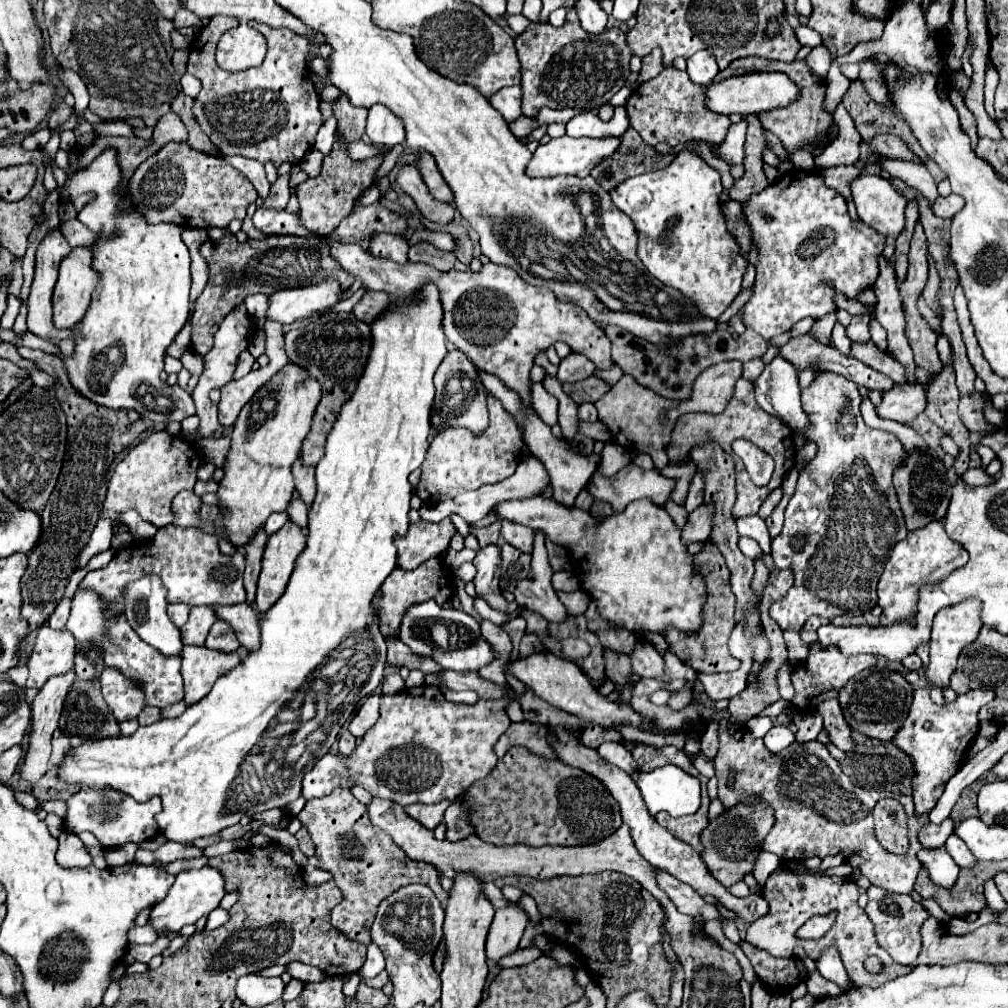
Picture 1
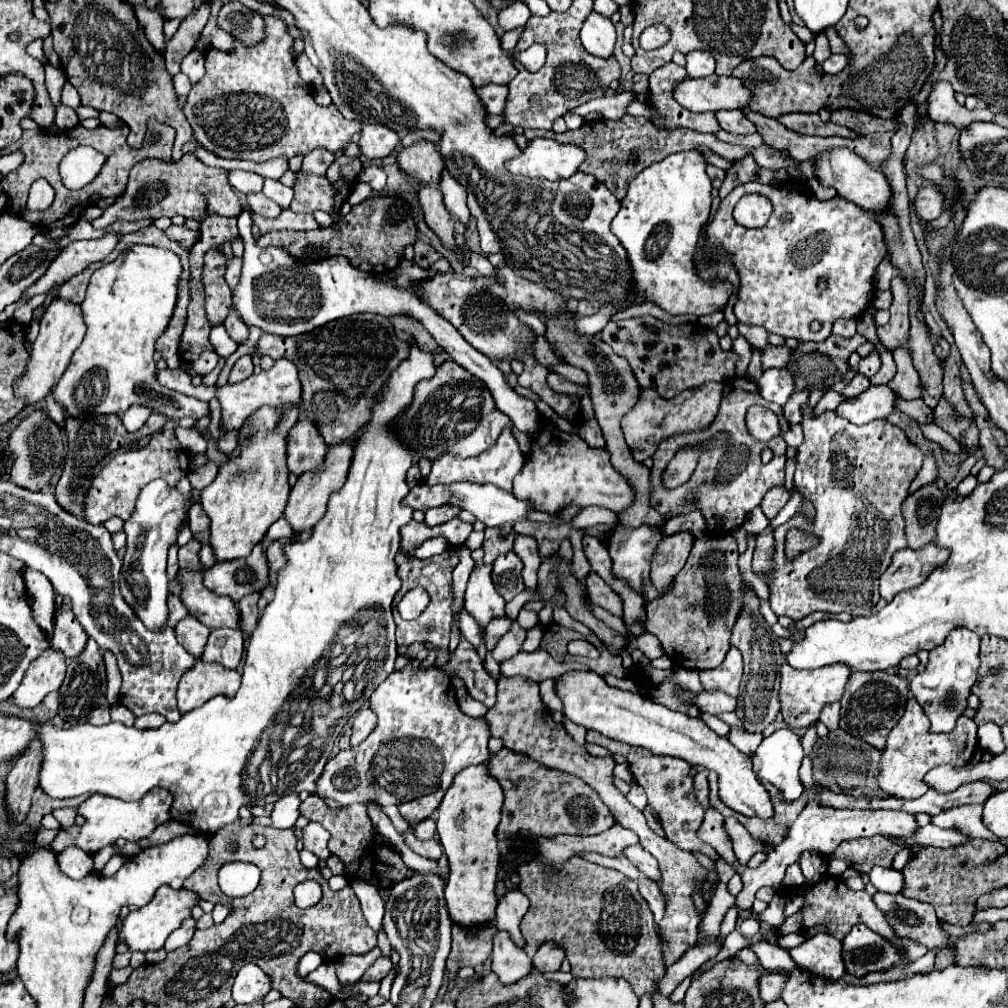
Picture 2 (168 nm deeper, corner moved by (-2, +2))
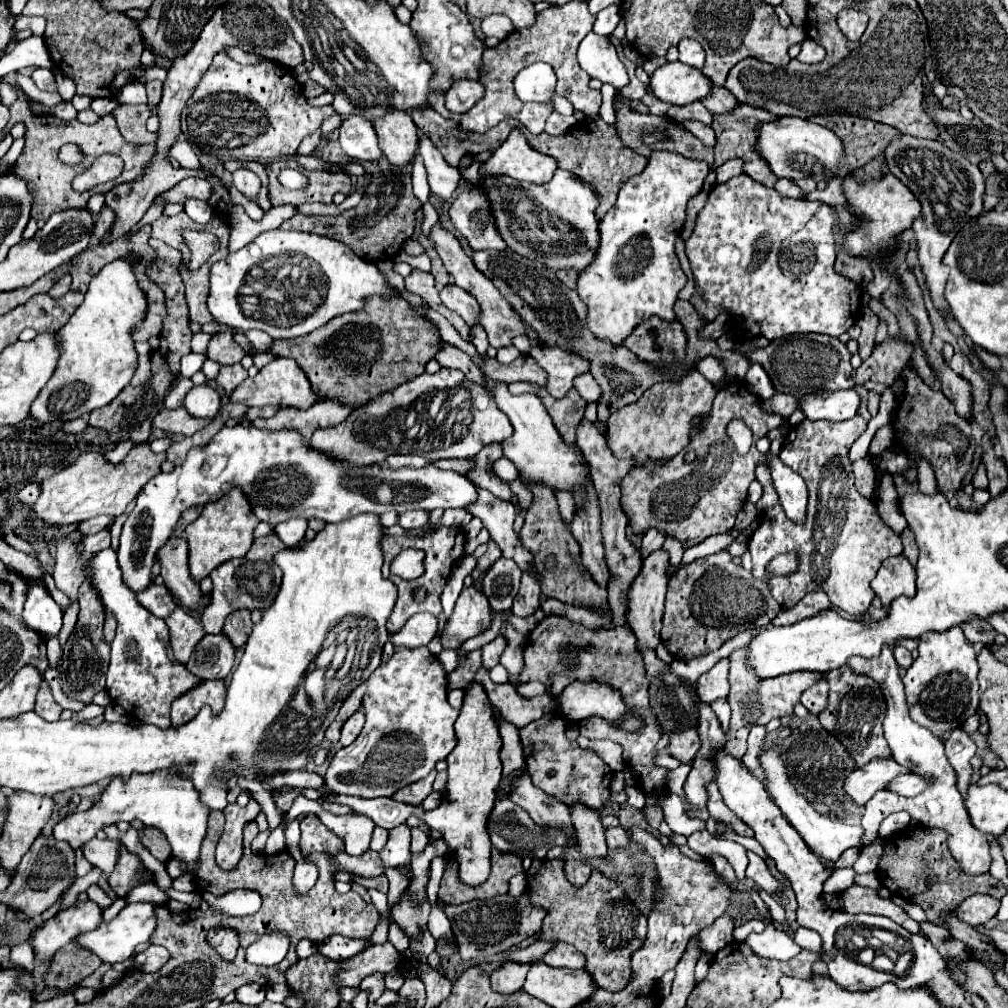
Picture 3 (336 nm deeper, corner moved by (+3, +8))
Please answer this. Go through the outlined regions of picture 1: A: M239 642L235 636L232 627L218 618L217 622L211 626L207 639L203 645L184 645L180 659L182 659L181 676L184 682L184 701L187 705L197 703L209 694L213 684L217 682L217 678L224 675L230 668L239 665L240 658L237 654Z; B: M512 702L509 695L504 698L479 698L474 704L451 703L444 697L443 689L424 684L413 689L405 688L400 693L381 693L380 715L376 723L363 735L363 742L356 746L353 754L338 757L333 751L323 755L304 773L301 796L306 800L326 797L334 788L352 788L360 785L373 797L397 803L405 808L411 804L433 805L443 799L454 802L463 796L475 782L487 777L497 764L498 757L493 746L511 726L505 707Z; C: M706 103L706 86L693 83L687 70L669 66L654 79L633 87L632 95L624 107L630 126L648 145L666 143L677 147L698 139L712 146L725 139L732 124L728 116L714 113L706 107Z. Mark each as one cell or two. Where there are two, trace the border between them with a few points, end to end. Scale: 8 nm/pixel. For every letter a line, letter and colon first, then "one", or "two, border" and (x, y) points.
A: two, border (203, 644), (226, 652), (230, 650), (236, 651)
B: one
C: one

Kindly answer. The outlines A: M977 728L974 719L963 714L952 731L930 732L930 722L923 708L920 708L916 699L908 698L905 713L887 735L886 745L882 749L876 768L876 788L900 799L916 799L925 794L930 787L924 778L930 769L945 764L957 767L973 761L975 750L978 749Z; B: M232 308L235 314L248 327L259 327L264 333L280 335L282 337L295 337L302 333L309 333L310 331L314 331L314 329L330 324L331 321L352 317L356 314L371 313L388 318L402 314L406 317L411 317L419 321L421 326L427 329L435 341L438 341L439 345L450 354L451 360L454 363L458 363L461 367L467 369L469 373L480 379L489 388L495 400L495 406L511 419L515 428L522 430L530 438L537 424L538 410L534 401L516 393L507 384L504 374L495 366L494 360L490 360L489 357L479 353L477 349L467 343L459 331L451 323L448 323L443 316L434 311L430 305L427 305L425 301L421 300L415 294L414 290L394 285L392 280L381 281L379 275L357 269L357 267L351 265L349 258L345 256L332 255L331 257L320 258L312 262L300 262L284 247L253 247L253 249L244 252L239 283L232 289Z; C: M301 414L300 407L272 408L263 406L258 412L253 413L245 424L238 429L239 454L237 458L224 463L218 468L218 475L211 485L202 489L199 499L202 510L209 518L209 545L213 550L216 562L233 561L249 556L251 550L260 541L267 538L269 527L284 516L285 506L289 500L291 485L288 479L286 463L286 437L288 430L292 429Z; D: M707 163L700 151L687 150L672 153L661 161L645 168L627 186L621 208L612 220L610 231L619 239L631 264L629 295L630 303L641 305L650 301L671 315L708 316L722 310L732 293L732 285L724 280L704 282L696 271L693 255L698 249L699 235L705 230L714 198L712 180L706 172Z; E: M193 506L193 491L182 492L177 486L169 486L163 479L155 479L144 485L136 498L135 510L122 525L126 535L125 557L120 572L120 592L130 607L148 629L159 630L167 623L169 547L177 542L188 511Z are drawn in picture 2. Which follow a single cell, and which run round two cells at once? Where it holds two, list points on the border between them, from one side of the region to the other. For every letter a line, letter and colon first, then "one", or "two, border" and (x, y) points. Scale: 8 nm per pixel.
A: one
B: one
C: one
D: one
E: one

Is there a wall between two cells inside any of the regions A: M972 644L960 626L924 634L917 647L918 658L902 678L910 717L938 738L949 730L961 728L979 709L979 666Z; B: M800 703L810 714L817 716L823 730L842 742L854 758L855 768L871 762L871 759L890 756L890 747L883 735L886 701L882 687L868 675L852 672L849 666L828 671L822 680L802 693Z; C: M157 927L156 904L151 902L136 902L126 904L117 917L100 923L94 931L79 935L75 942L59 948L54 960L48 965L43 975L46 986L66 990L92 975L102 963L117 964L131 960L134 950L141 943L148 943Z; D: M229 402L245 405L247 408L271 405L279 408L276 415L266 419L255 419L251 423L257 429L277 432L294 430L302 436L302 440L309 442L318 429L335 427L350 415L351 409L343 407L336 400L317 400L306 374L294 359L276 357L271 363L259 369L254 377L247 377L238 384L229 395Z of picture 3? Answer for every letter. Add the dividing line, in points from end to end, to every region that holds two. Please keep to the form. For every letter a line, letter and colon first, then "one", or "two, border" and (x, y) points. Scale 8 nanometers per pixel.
A: one
B: two, border (824, 676), (828, 685), (827, 703), (817, 716)
C: two, border (75, 942), (91, 950), (102, 962)
D: two, border (317, 401), (308, 408), (290, 406), (281, 406), (279, 408)

